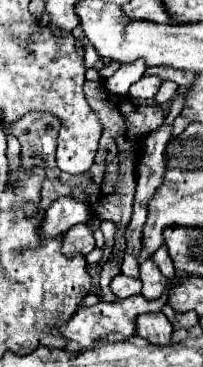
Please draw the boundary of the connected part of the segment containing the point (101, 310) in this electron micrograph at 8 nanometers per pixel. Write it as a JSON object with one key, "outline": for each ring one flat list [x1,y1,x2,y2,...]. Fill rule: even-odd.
{"outline":[[170,285,166,287,162,297,152,299,152,301,142,299,142,295,134,295,134,297,128,297,128,299,114,301,114,303,100,301,92,307,80,307,68,323,60,325,60,331,64,333,66,339,78,341,82,347,92,347,94,341,98,341,98,339,102,339,110,333,120,333,124,337,132,337,132,335,136,335,136,317,142,315,142,313,150,313,150,311,162,311,162,307,168,303,168,291,170,291]]}

